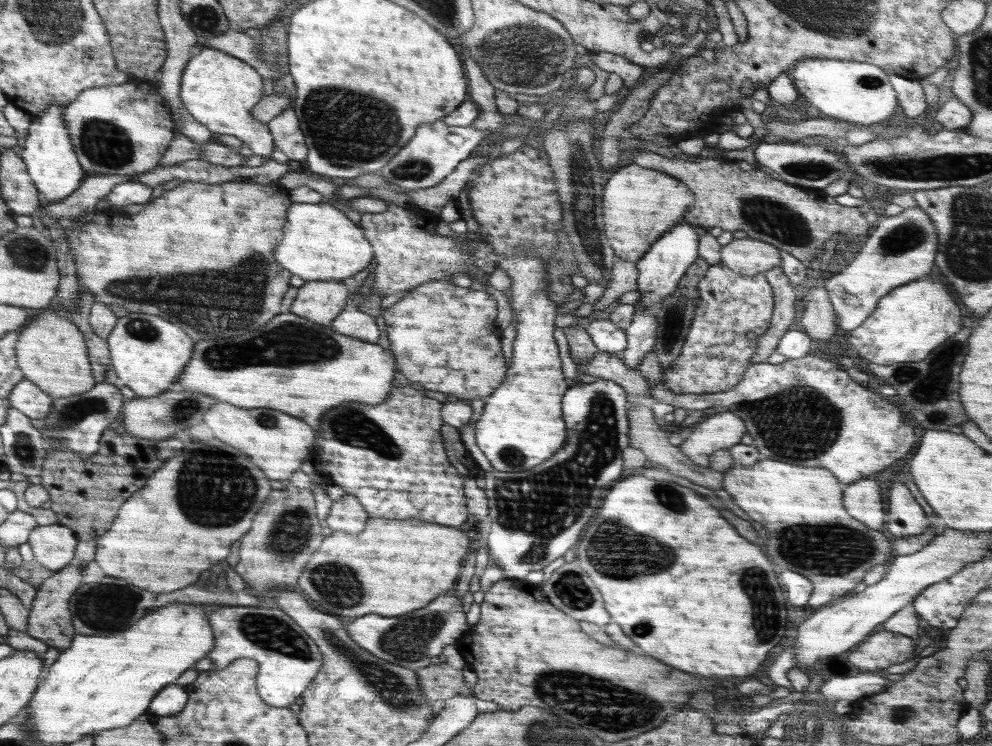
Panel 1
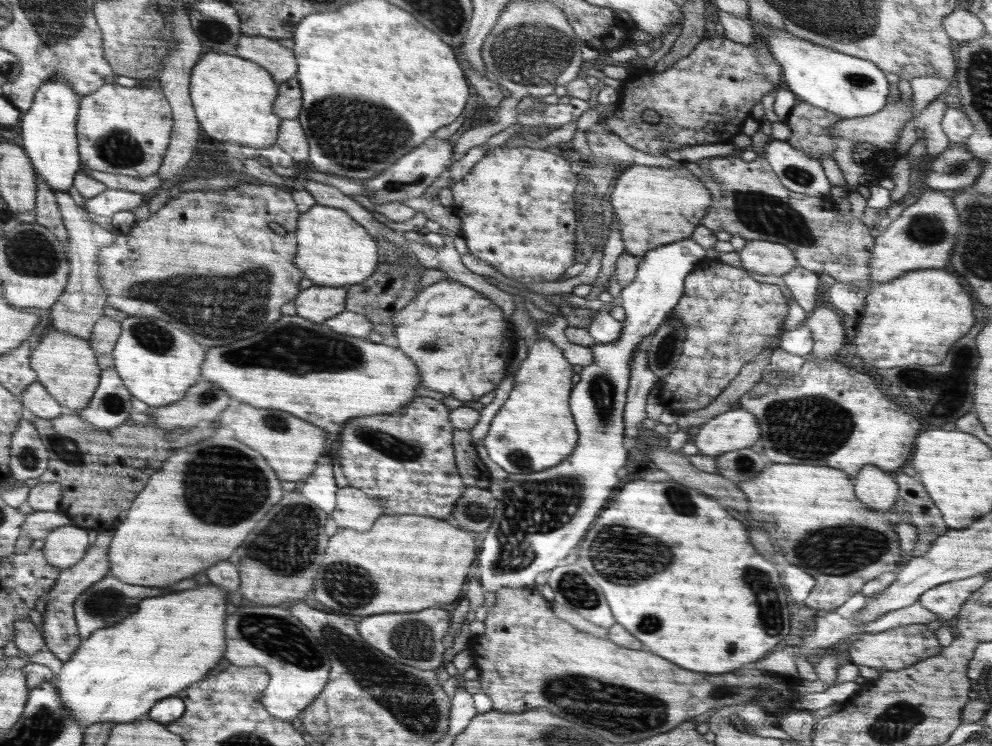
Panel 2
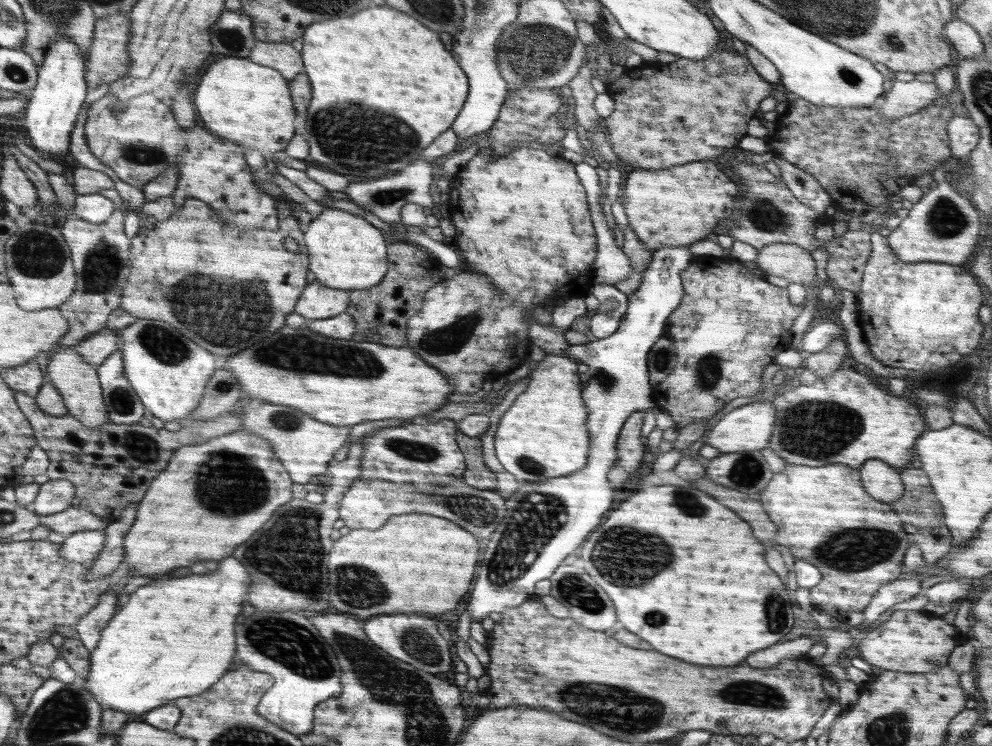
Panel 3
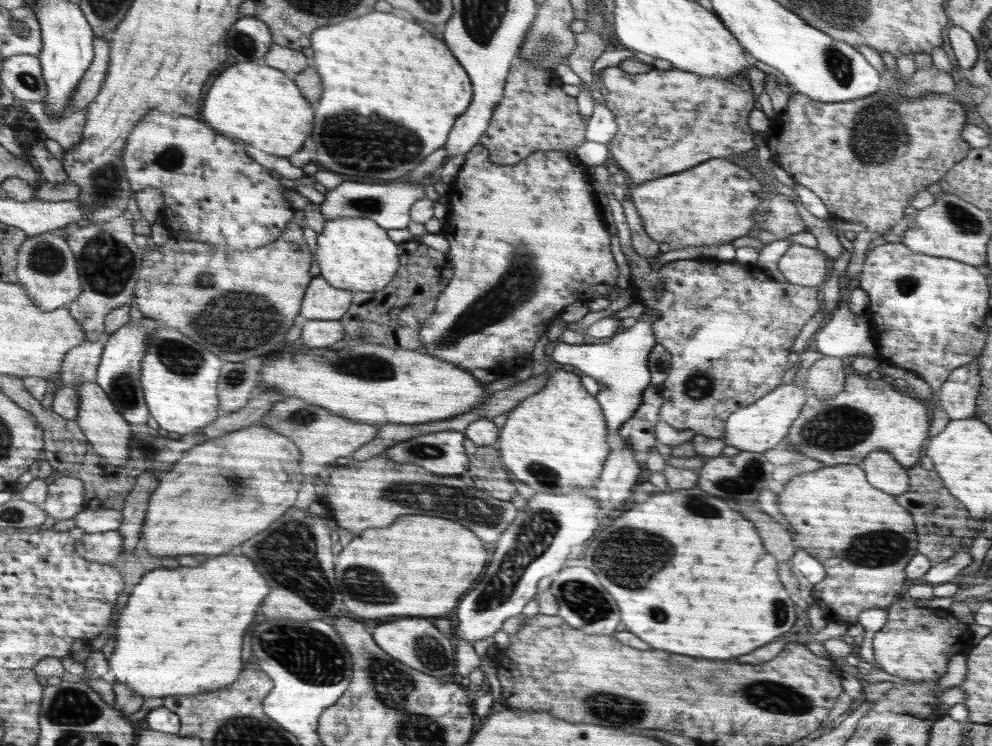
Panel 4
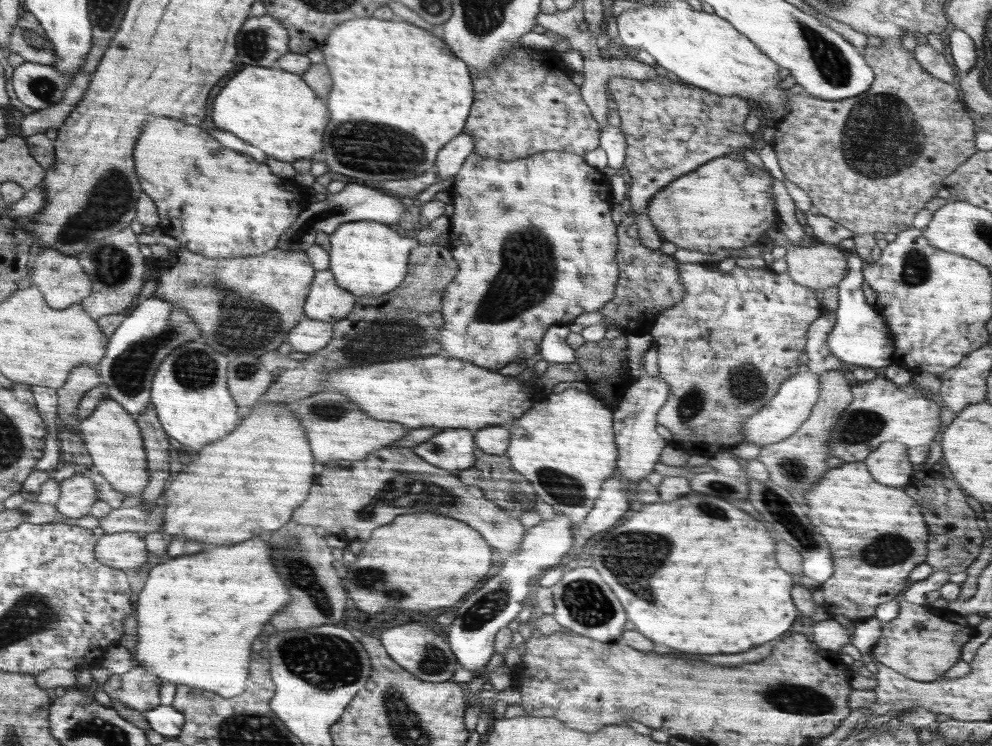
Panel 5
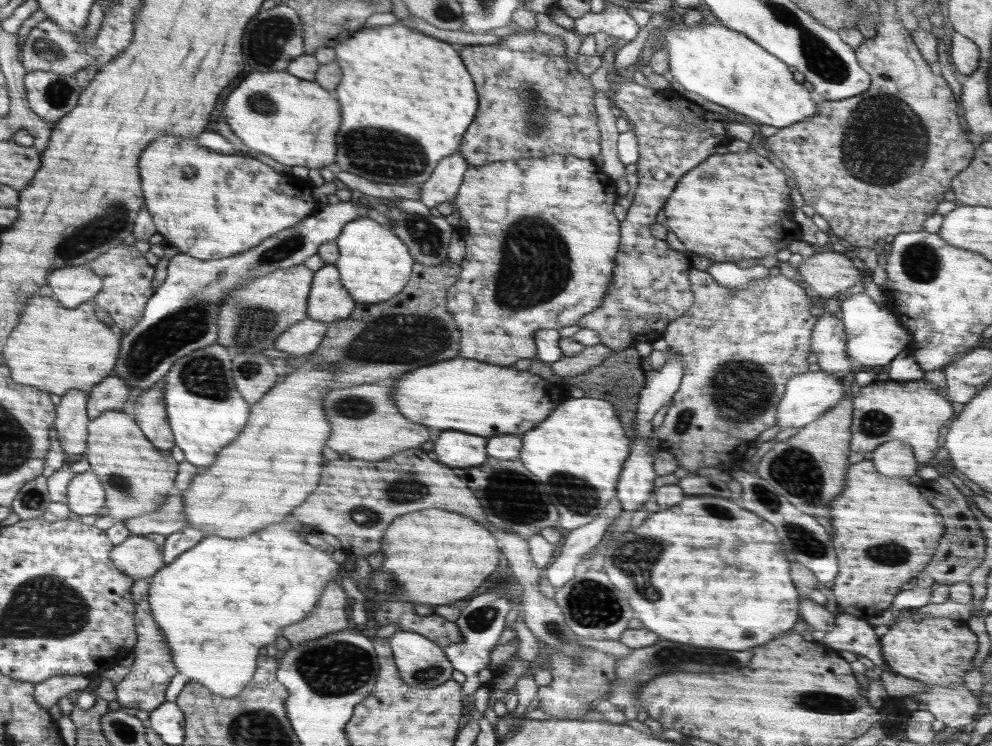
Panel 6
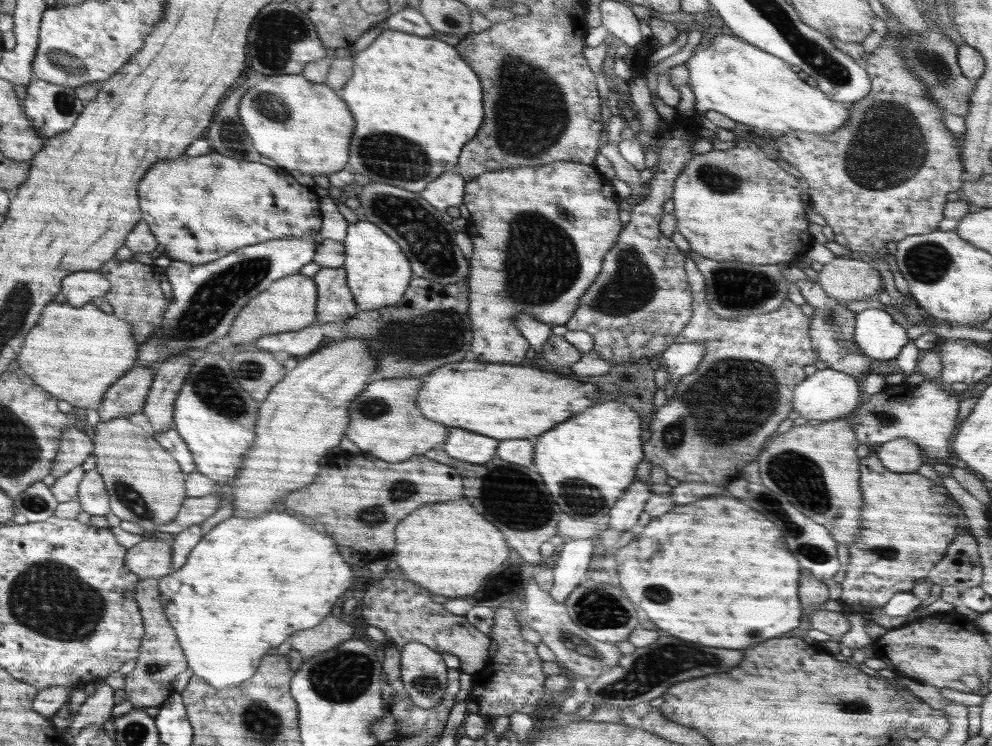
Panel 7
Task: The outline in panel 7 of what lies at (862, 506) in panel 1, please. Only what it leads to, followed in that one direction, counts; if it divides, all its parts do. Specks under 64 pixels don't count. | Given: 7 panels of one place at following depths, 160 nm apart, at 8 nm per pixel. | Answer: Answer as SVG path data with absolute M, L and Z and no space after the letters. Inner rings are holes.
M895 438L873 449L884 468L895 473L917 471L922 464L921 448L909 438Z

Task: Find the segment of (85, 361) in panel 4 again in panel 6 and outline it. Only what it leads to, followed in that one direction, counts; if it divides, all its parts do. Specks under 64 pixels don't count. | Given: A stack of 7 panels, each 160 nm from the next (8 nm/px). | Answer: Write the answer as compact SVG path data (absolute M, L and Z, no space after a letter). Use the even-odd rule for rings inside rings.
M73 389L64 394L60 404L55 407L54 427L58 440L68 460L78 460L87 450L87 427L91 422L87 415L89 394Z

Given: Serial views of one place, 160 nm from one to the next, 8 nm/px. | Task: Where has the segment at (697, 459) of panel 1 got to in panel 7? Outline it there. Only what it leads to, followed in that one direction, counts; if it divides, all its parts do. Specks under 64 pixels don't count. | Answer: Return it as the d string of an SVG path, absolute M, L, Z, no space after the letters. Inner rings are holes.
M832 368L817 370L812 376L806 376L804 381L794 389L793 409L806 420L832 421L835 418L849 417L859 406L861 377L850 376Z

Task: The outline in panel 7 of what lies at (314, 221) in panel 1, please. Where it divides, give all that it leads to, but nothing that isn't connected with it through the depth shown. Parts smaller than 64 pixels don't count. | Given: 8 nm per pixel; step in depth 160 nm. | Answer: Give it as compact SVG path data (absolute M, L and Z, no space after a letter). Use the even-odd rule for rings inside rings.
M361 218L356 223L348 225L342 244L345 246L345 261L342 267L346 269L346 282L356 301L357 310L378 310L382 306L392 306L400 302L414 274L410 261L398 246L398 243L392 240L383 230L380 230L377 224Z

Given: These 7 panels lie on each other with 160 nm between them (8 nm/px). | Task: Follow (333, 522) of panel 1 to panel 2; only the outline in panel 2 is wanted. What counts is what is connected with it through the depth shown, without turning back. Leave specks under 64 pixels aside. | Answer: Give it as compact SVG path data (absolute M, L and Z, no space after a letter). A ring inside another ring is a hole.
M337 487L334 514L331 514L337 526L354 528L358 532L366 532L372 528L374 520L384 514L380 500L362 494L357 488Z

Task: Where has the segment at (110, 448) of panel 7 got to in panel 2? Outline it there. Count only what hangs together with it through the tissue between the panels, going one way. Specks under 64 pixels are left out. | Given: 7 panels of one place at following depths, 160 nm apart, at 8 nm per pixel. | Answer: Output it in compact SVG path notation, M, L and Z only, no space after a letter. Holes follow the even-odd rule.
M51 328L46 337L31 351L30 368L36 374L36 380L42 383L56 402L62 404L66 412L76 413L90 405L99 387L102 371L96 360L94 348L87 339L72 336Z

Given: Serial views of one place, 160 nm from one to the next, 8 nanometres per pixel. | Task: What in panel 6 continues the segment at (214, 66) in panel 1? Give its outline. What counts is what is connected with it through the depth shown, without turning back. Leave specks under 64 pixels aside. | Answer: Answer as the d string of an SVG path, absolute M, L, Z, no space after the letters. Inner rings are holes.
M286 71L251 72L242 79L238 87L227 97L222 118L230 125L232 132L251 149L264 152L276 162L306 168L330 166L336 160L336 132L340 128L340 106L316 81L298 78Z

